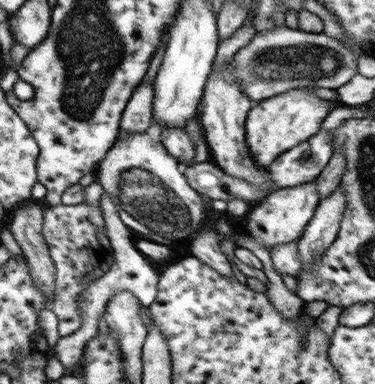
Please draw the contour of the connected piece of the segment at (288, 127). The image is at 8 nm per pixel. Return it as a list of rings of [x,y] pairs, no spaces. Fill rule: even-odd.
[[[299,88],[285,90],[260,101],[256,108],[248,112],[245,123],[246,142],[251,157],[261,167],[267,168],[282,153],[314,136],[324,124],[324,119],[330,115],[332,104],[337,102],[320,98],[310,89]]]

